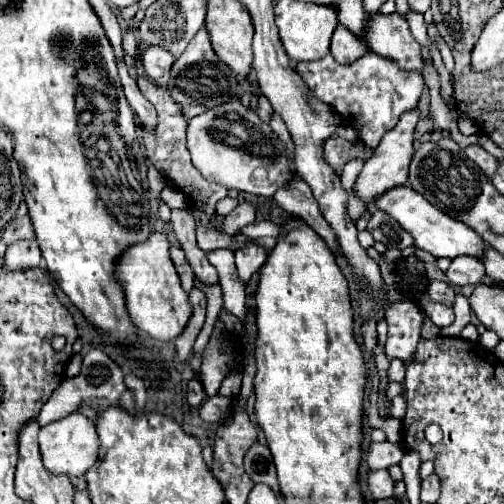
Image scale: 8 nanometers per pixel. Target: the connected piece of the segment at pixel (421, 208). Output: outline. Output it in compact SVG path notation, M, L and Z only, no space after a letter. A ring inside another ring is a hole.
M399 186L399 188L393 188L393 190L385 192L371 206L391 214L413 236L415 246L433 254L435 258L449 258L449 260L457 258L457 256L473 256L473 258L479 258L479 260L483 258L485 242L475 230L471 230L467 224L447 216L445 212L437 210L431 202L427 202L419 192L411 190L409 186Z

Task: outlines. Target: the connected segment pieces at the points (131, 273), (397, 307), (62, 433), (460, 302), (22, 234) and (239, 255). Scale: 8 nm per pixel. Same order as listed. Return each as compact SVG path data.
M153 232L147 242L127 248L127 252L115 264L115 274L125 290L127 312L141 332L163 342L169 342L183 332L191 318L191 304L169 258L169 242L165 234Z
M397 302L387 308L389 334L385 342L387 356L411 362L419 342L419 330L423 324L423 312L415 302Z
M73 412L61 420L55 420L55 422L49 422L47 426L43 426L39 430L39 446L41 446L43 464L51 474L81 476L99 458L99 438L97 438L95 424L81 412Z
M457 294L455 304L453 304L453 310L455 310L455 322L451 326L447 326L447 328L441 330L441 334L445 334L445 336L459 336L459 332L471 322L469 300L463 294Z
M17 216L5 230L1 236L7 244L19 242L19 240L35 240L35 230L31 224L29 216Z
M249 242L245 248L237 250L235 252L235 264L237 264L237 272L243 280L249 280L253 272L257 272L265 260L267 260L267 254L269 250L265 250L263 246L255 244L255 242Z

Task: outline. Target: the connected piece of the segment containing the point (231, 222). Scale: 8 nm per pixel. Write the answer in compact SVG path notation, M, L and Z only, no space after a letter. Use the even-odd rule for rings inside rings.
M245 200L239 202L237 208L225 216L225 222L223 222L221 230L227 236L233 236L241 226L247 226L247 224L255 222L255 212L257 210L255 210L255 206L251 202L245 202Z

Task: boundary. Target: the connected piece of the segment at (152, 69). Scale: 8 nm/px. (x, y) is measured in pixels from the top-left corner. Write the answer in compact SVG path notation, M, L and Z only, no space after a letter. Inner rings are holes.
M147 46L143 52L143 60L141 60L145 76L153 82L157 82L165 74L169 74L173 62L175 62L175 56L171 56L171 52L167 52L165 48L159 48L159 46Z

